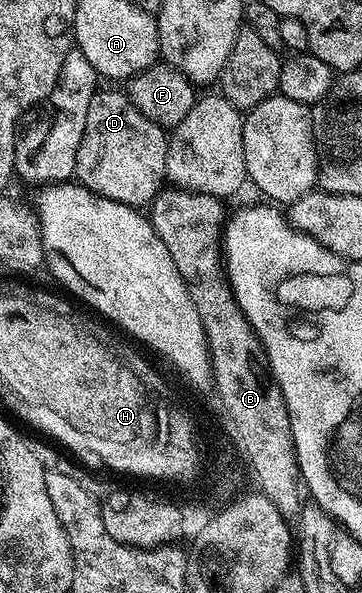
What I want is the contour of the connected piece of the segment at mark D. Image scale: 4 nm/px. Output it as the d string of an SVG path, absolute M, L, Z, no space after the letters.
M96 91L89 103L89 119L85 119L85 135L81 135L81 147L77 147L77 167L75 177L78 184L105 199L125 203L132 207L147 207L165 185L167 175L168 134L157 123L145 119L141 111L126 92L103 93Z

